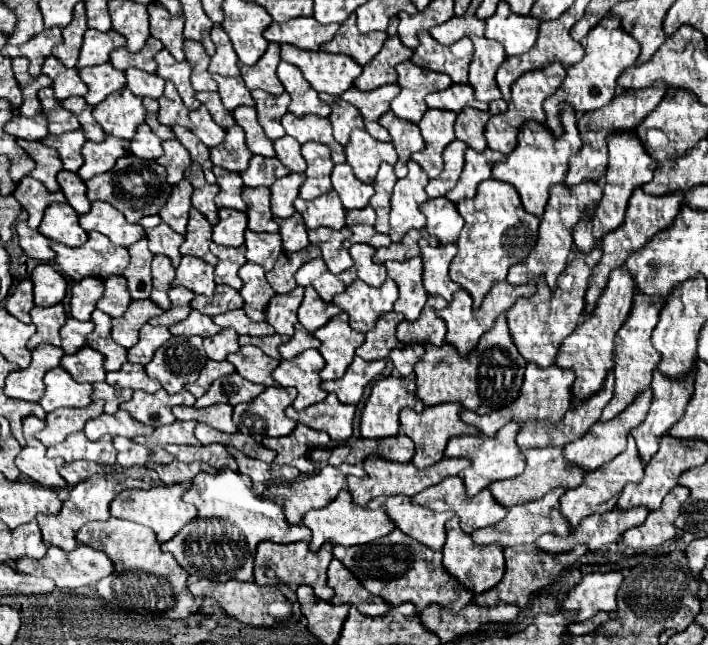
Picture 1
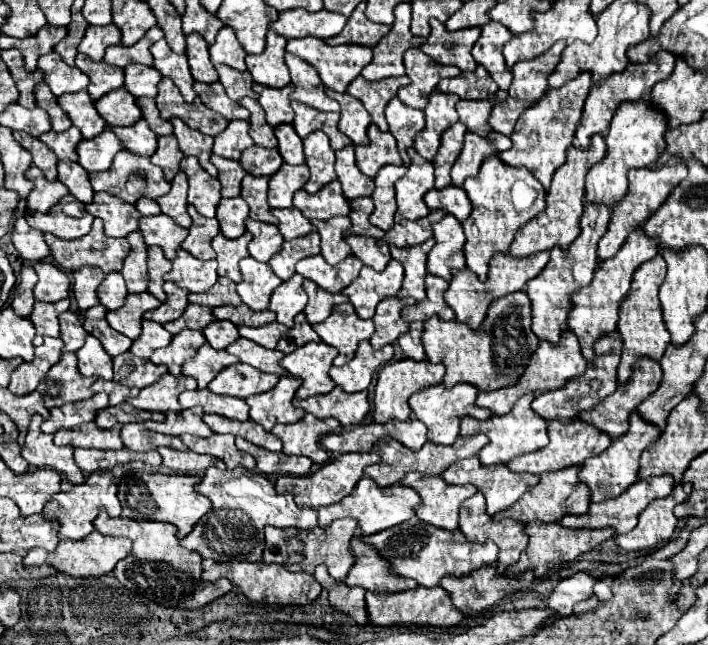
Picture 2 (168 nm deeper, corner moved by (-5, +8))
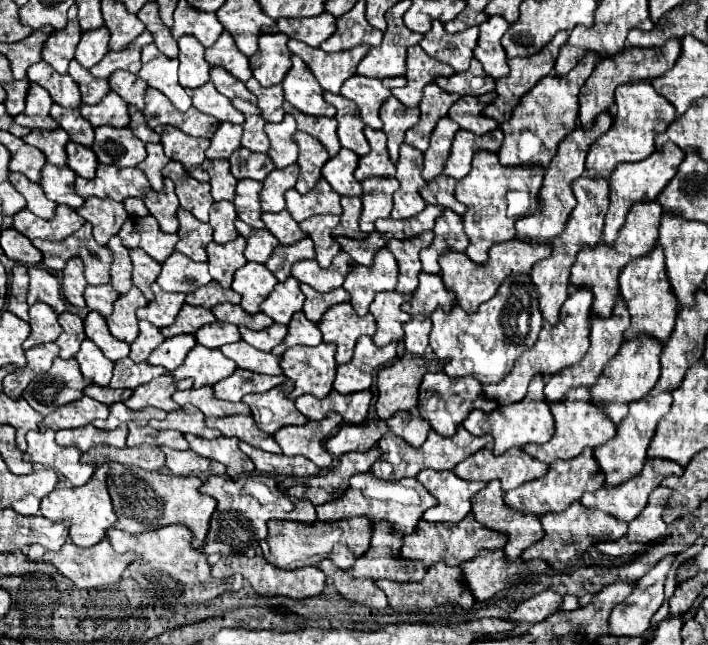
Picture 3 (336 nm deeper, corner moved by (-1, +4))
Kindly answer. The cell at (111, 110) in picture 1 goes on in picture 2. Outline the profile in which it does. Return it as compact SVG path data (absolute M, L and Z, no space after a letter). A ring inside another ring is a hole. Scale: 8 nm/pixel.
M123 87L113 93L107 93L99 101L95 101L95 109L107 121L109 127L115 127L115 125L125 127L125 125L133 125L141 119L141 111L135 103L135 97L129 91L125 91Z

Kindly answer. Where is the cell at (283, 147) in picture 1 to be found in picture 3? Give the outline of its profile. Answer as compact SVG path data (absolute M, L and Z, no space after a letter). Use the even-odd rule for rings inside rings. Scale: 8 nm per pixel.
M285 115L281 123L267 123L265 133L271 141L267 155L273 159L275 167L289 167L297 163L297 143L295 143L295 119Z

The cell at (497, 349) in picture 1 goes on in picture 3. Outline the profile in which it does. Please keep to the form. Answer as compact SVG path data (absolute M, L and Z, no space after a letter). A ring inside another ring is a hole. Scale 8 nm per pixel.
M529 275L507 277L497 295L483 303L473 315L467 315L455 305L451 313L443 313L443 309L433 311L431 321L433 329L429 335L429 347L437 359L447 361L443 371L449 377L475 377L483 385L503 381L509 375L509 369L513 369L517 357L535 345L543 327L543 317Z

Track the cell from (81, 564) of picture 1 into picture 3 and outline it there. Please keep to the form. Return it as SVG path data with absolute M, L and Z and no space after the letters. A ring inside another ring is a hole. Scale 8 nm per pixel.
M107 539L99 541L97 545L91 545L87 549L83 547L77 547L73 543L65 543L59 551L47 551L43 549L41 545L31 545L29 553L27 553L29 561L37 561L37 563L51 563L57 567L57 571L61 575L65 575L67 579L71 579L77 587L85 587L85 589L105 589L105 587L111 587L115 585L123 571L127 569L127 565L131 561L135 561L135 553L133 551L127 551L127 553L117 553L111 543Z

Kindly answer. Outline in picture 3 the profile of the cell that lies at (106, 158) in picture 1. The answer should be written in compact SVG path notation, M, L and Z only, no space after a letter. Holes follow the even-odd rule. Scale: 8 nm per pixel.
M73 141L67 143L67 157L69 157L69 167L79 175L79 177L85 177L85 179L93 179L95 173L97 173L97 155L93 153L91 147L83 147L83 145L77 145Z

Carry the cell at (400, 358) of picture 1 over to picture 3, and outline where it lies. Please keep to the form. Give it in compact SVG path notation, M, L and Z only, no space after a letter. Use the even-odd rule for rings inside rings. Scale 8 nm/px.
M427 315L411 317L411 321L407 321L403 329L405 329L405 349L413 355L423 355L429 345L431 319Z

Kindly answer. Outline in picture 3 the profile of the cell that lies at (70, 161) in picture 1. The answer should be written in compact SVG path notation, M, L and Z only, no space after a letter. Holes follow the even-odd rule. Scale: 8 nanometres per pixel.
M35 129L27 137L23 137L23 141L33 145L33 147L37 147L39 151L43 151L45 157L47 157L47 163L57 165L57 167L65 167L67 165L65 145L69 141L69 135L63 129L55 129L55 131Z

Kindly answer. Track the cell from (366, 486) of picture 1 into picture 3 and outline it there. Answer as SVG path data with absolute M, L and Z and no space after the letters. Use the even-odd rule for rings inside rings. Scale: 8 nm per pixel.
M463 425L457 427L457 433L453 437L439 437L437 433L429 433L427 441L419 447L419 449L413 449L411 445L407 445L403 439L399 437L393 437L393 435L385 435L381 441L379 441L379 447L381 447L381 457L373 463L373 469L371 473L377 477L377 479L387 479L387 481L399 481L403 477L417 477L419 471L423 469L435 469L435 471L445 471L445 469L453 469L459 461L467 459L469 455L477 453L479 449L487 447L493 439L489 435L485 437L473 437L469 431L465 431Z

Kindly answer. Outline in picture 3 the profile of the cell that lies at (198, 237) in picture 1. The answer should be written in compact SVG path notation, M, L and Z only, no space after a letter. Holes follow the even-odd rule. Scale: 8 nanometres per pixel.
M179 209L177 211L179 217L179 243L177 243L177 251L187 255L193 261L207 261L207 253L205 247L213 237L213 229L209 223L201 223L197 221L189 211Z

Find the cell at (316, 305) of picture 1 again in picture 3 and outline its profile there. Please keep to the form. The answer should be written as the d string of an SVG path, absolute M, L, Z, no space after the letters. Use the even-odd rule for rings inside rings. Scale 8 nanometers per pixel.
M301 283L299 285L303 295L305 295L305 305L303 305L303 313L309 321L313 323L319 323L319 319L323 317L323 313L337 305L337 303L347 303L349 301L349 293L345 289L335 289L335 291L329 291L329 293L319 293L319 291L313 291L309 285Z

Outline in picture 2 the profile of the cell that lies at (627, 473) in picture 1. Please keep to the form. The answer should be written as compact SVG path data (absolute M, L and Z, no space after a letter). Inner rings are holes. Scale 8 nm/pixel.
M633 411L631 417L629 417L629 431L625 435L617 437L615 441L611 441L611 445L603 453L599 453L595 457L589 457L583 463L583 469L581 469L579 477L591 489L591 503L601 503L601 501L619 497L627 487L631 487L637 481L641 453L649 445L653 445L653 441L657 441L659 435L661 435L661 429L657 429L655 425L645 421L637 411Z

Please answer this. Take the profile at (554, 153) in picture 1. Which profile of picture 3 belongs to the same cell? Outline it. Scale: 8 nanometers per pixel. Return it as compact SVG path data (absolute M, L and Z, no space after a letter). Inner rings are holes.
M587 53L565 77L547 75L529 93L521 97L513 115L501 125L503 135L505 135L503 145L497 153L501 165L505 167L519 167L519 165L549 167L549 161L557 153L559 141L577 127L579 89L583 87L587 77L593 73L597 61L599 57L595 53Z

